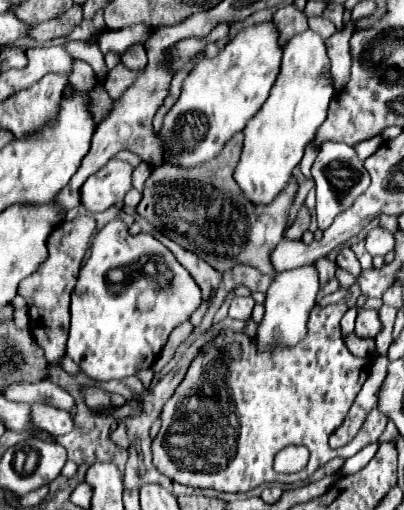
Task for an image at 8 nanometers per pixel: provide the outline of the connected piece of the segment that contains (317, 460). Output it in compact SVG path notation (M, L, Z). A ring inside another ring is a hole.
M344 302L330 306L316 306L308 318L308 332L304 340L296 346L268 344L260 346L254 338L236 330L222 330L212 342L208 342L188 368L184 380L172 394L172 398L164 404L160 420L160 432L152 440L152 462L154 466L174 482L192 486L192 488L212 488L218 492L234 492L244 494L252 488L268 482L276 482L276 472L272 468L274 454L290 444L302 444L310 450L310 462L306 466L306 478L312 476L322 464L332 458L350 458L360 448L376 442L388 424L388 416L384 416L378 408L372 408L364 420L364 442L350 442L344 448L332 450L328 446L330 434L342 424L352 400L360 392L362 384L370 374L370 358L356 358L348 352L340 332L340 320L348 306ZM184 384L190 384L188 394L184 392ZM228 386L230 386L230 402L232 412L238 416L240 426L228 426ZM188 398L190 408L186 406L182 414L182 400Z

